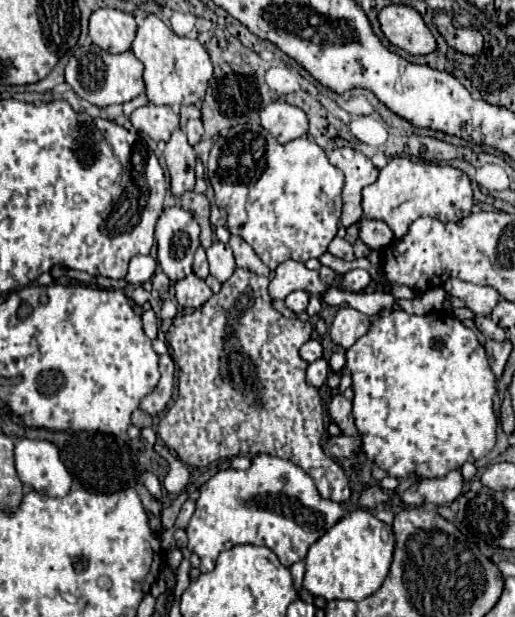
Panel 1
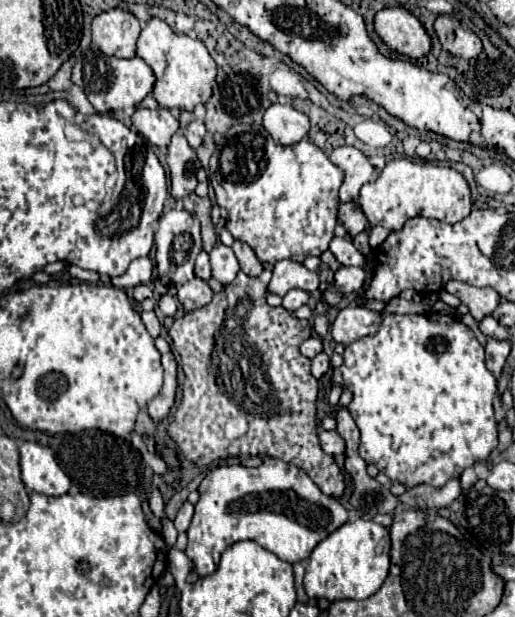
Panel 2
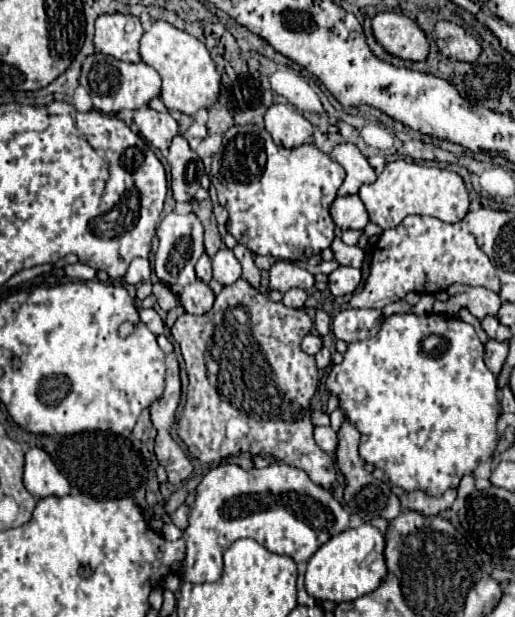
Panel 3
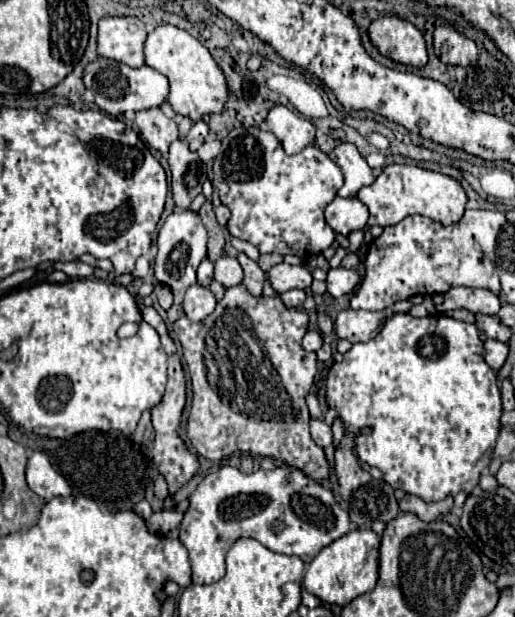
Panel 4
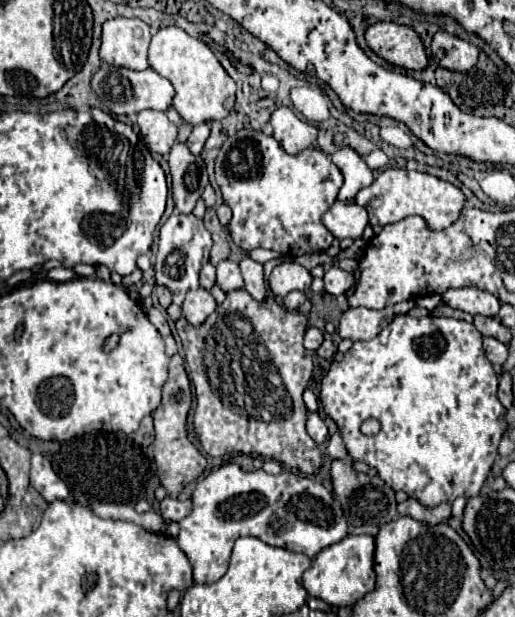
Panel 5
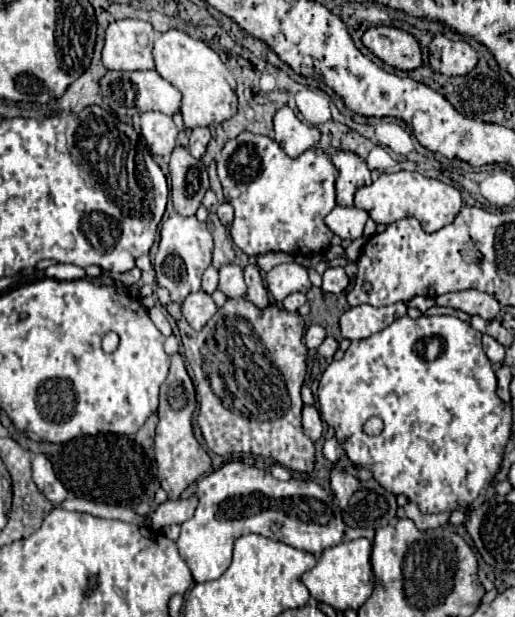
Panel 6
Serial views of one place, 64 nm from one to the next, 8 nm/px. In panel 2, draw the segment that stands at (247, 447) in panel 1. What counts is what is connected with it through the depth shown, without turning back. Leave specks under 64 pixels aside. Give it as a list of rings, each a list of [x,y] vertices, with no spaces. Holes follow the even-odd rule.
[[[264,270],[258,278],[240,272],[234,282],[214,294],[208,306],[174,320],[168,334],[182,358],[186,378],[182,386],[182,404],[170,422],[168,434],[176,442],[180,454],[196,466],[208,466],[240,454],[272,456],[302,468],[324,494],[338,498],[344,492],[344,476],[334,458],[318,444],[318,380],[310,372],[310,358],[300,354],[300,344],[310,338],[312,328],[308,320],[296,318],[292,312],[286,312],[284,306],[266,304],[268,276],[270,270]]]

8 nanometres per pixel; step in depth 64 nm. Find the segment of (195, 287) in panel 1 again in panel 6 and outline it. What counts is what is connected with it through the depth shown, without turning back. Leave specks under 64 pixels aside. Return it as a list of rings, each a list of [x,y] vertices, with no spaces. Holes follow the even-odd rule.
[[[202,290],[190,294],[182,304],[182,314],[194,330],[202,330],[204,324],[214,316],[214,312],[216,312],[216,304],[212,296]]]

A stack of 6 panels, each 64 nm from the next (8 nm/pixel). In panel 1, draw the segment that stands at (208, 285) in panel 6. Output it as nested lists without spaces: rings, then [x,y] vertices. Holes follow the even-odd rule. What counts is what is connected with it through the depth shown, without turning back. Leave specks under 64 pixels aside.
[[[200,246],[196,250],[196,256],[194,256],[194,274],[200,276],[200,278],[206,278],[210,272],[208,272],[208,260],[206,260],[206,252],[204,248]]]

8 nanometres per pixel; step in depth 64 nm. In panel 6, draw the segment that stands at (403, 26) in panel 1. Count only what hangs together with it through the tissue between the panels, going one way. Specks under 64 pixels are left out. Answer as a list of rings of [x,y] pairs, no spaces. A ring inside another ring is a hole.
[[[374,26],[362,36],[364,46],[384,64],[396,70],[414,70],[422,64],[422,52],[416,38],[390,26]]]

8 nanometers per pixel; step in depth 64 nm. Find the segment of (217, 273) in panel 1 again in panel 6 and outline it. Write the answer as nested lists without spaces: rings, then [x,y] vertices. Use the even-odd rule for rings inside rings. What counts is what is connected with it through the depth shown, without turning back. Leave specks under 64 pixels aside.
[[[228,264],[220,268],[220,286],[218,286],[226,298],[244,298],[246,296],[246,284],[242,276],[242,268],[236,264]]]

